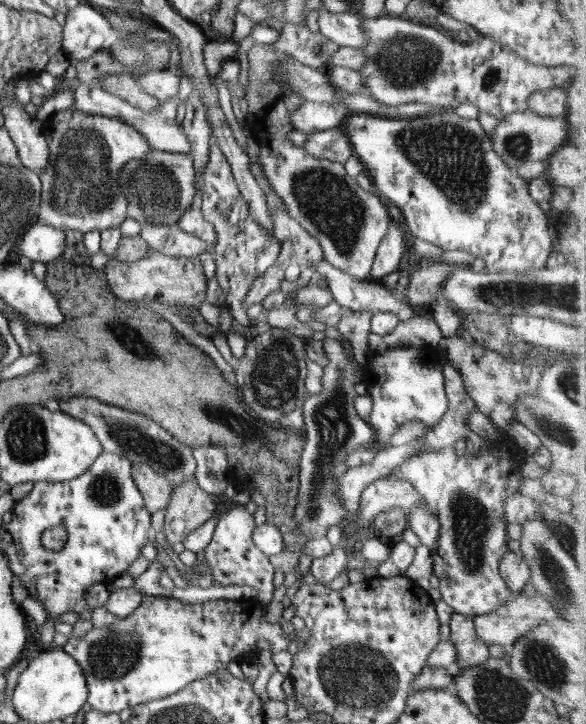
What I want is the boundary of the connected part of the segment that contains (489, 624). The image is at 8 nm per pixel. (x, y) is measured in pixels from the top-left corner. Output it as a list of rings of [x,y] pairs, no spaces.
[[[523,592],[510,598],[508,602],[496,610],[472,618],[476,634],[488,645],[500,644],[511,647],[516,640],[527,634],[530,629],[542,622],[554,623],[555,613],[551,602],[546,601],[543,594],[536,592],[534,597],[527,597]]]

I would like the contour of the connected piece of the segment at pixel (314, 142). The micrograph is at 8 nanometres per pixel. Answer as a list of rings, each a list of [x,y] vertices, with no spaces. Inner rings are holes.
[[[339,127],[309,134],[302,147],[314,158],[337,163],[345,163],[353,155],[349,138],[344,128]]]

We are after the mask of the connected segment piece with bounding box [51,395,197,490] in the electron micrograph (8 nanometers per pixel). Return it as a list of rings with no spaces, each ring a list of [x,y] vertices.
[[[85,395],[68,399],[59,398],[51,402],[51,407],[88,425],[102,445],[103,451],[118,454],[130,460],[132,464],[146,464],[155,472],[165,476],[172,490],[186,479],[195,480],[197,465],[193,458],[193,449],[171,436],[154,420],[138,412],[110,406],[106,402]]]

